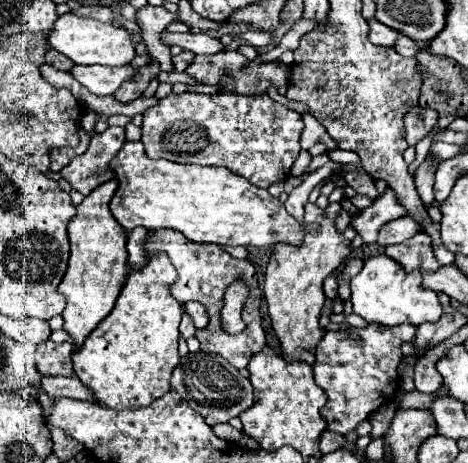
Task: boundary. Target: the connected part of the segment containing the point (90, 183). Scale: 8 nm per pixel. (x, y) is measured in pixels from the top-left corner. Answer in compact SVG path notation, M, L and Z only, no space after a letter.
M109 127L107 131L93 135L87 151L71 159L67 167L61 169L61 177L71 183L81 195L89 195L101 183L113 179L113 171L107 167L109 161L119 153L125 143L123 127Z

